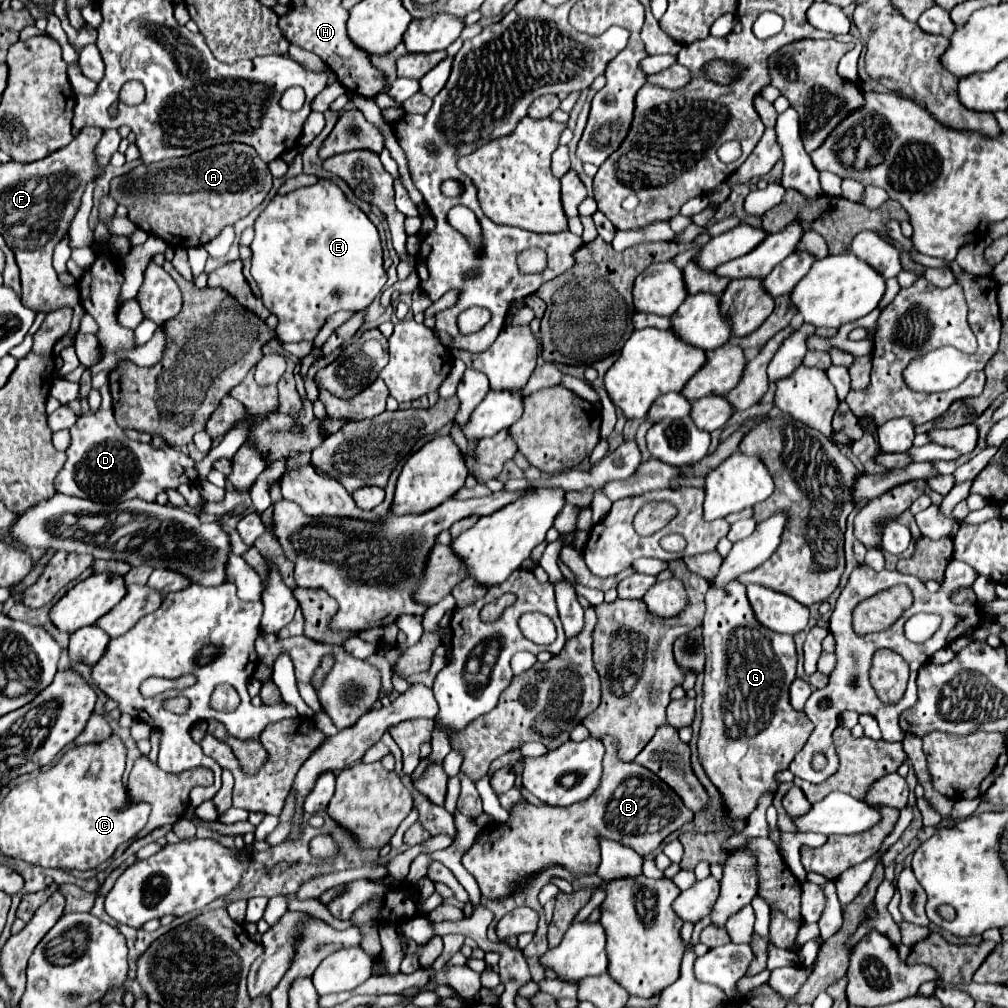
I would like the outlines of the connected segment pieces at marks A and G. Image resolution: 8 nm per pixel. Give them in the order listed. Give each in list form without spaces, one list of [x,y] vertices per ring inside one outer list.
[[[220,144],[214,148],[200,150],[184,158],[162,160],[156,164],[142,164],[132,172],[118,176],[110,182],[110,196],[128,208],[130,220],[144,232],[160,236],[160,232],[170,232],[180,238],[180,246],[204,246],[216,238],[224,226],[246,218],[256,206],[260,206],[272,188],[272,174],[268,164],[262,162],[254,148],[246,144]]]
[[[731,580],[723,588],[711,587],[705,595],[704,618],[704,702],[702,702],[702,726],[698,732],[698,760],[718,788],[726,816],[730,820],[746,820],[758,806],[758,798],[764,792],[776,792],[776,774],[788,770],[792,758],[800,752],[804,742],[812,734],[812,722],[802,710],[794,710],[788,698],[788,688],[796,678],[796,648],[788,634],[776,634],[756,622],[752,606],[746,598],[746,586]]]

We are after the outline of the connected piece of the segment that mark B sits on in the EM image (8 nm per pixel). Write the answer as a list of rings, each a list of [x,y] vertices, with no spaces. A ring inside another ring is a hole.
[[[604,736],[602,742],[606,742],[604,776],[600,788],[588,800],[578,802],[570,808],[548,808],[548,806],[534,806],[530,802],[518,802],[512,806],[510,818],[506,822],[490,822],[480,830],[476,842],[462,856],[462,866],[476,878],[482,898],[504,900],[512,896],[534,874],[550,866],[562,866],[568,872],[572,872],[576,878],[594,874],[600,864],[600,842],[598,842],[600,838],[616,840],[636,850],[640,856],[646,856],[654,852],[668,834],[672,834],[674,830],[682,828],[692,820],[694,816],[692,810],[684,806],[682,798],[664,780],[660,780],[654,772],[650,772],[648,768],[636,762],[622,762],[616,754],[618,742],[612,736]]]

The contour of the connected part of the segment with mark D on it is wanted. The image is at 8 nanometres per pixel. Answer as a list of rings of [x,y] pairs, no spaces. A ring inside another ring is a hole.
[[[109,385],[101,387],[99,392],[102,396],[100,410],[80,416],[70,428],[72,444],[66,450],[68,460],[56,476],[56,492],[76,498],[90,498],[92,502],[100,504],[132,498],[154,502],[156,494],[160,492],[178,488],[180,484],[196,484],[196,462],[190,456],[176,452],[170,446],[152,448],[150,444],[130,440],[114,420]]]

